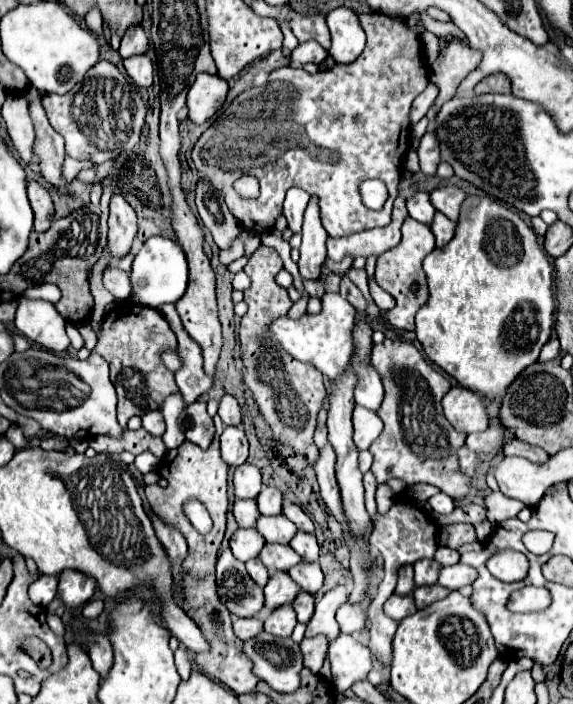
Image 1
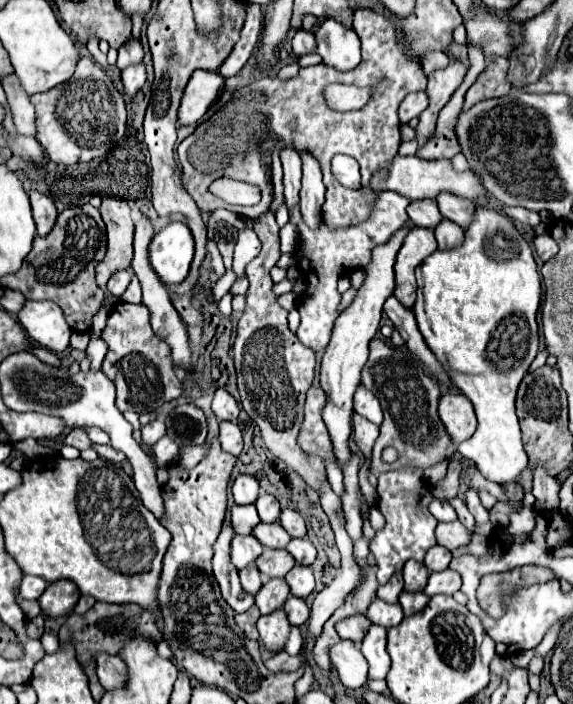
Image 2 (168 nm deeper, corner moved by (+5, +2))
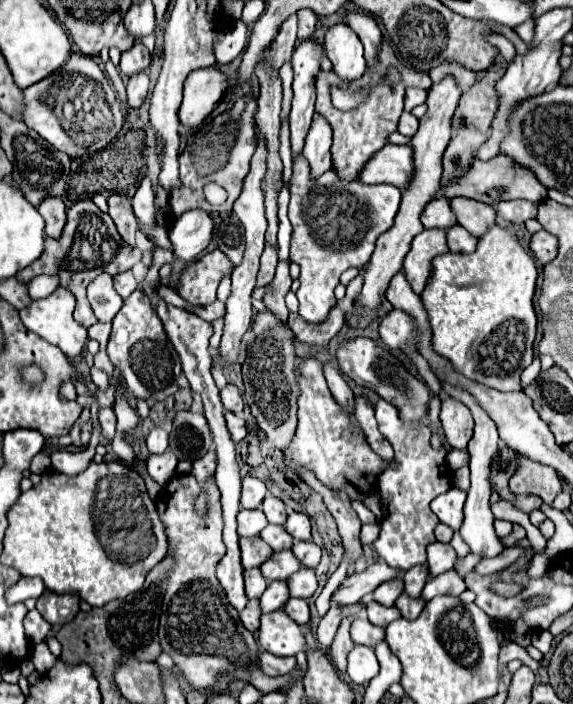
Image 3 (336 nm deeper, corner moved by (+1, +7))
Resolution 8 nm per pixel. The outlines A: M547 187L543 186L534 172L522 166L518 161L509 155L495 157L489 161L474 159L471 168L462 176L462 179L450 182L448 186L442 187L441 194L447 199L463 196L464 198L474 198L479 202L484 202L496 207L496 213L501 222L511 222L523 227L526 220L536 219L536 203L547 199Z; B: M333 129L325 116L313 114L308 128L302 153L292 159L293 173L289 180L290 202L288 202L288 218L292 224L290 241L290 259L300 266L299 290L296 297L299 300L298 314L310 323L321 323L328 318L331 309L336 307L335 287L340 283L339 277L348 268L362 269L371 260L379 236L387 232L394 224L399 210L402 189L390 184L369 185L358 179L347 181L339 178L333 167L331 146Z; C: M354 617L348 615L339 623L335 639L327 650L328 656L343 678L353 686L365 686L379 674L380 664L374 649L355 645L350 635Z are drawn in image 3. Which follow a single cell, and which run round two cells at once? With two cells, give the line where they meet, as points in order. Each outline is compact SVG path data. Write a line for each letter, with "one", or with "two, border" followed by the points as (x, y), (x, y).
A: two, border (534, 204), (527, 199), (512, 198), (500, 200), (494, 205)
B: two, border (302, 153), (308, 161), (310, 173), (313, 176), (317, 176), (332, 167)
C: two, border (355, 645), (347, 655), (346, 677)

